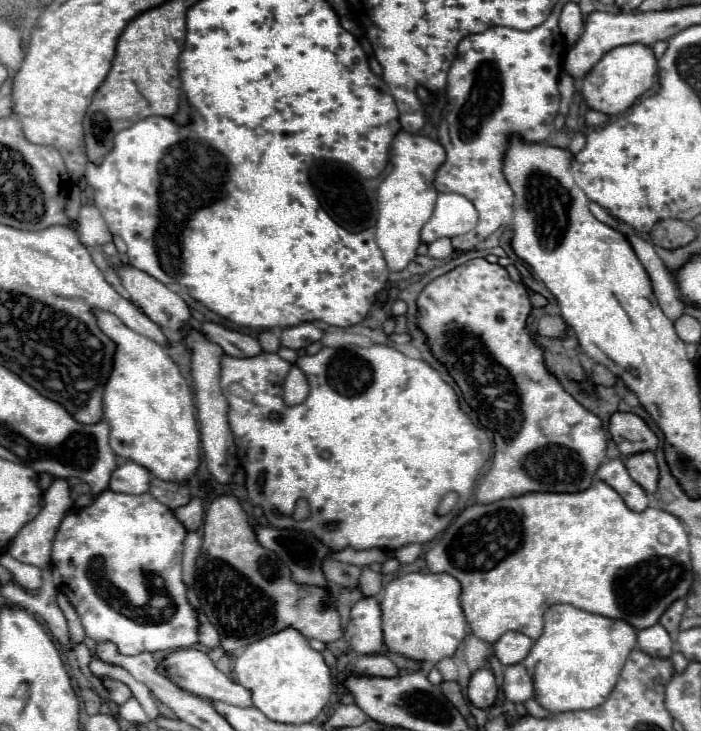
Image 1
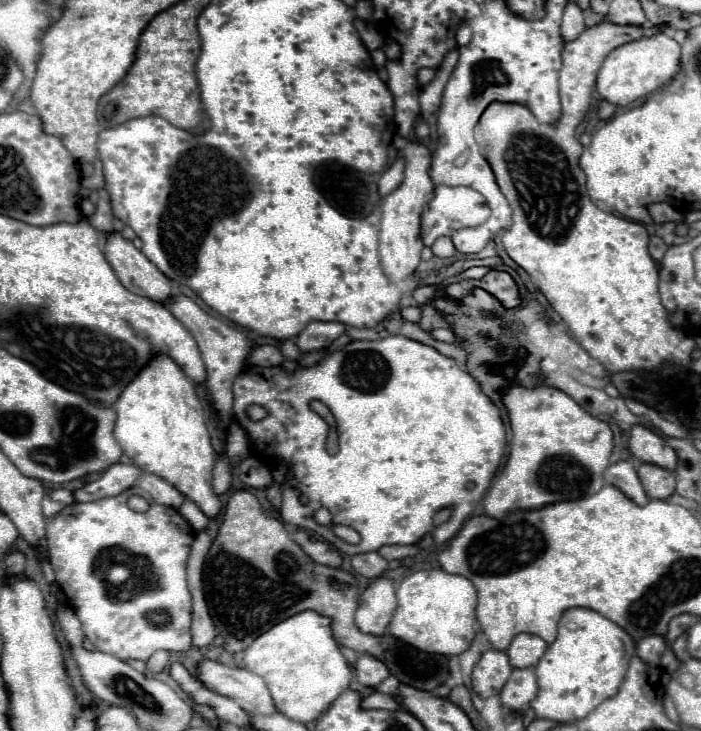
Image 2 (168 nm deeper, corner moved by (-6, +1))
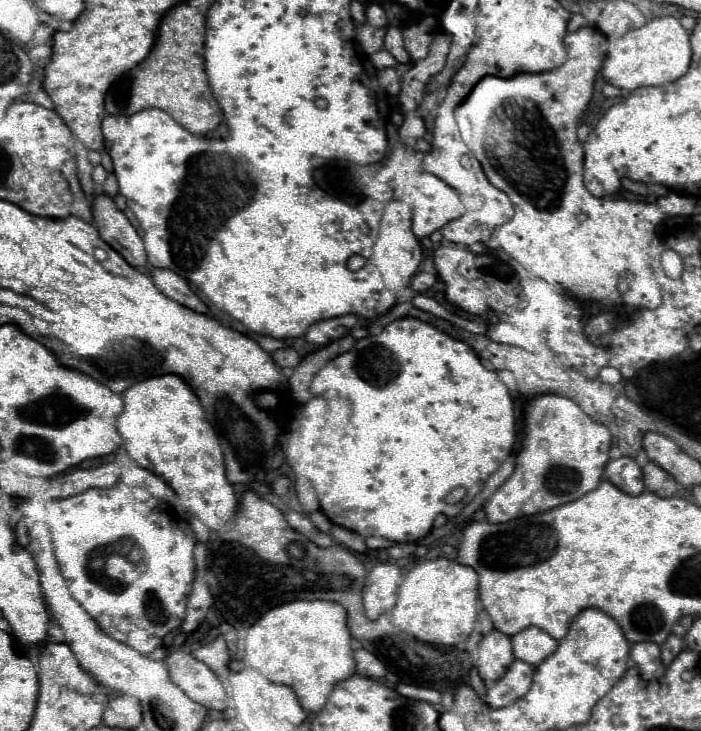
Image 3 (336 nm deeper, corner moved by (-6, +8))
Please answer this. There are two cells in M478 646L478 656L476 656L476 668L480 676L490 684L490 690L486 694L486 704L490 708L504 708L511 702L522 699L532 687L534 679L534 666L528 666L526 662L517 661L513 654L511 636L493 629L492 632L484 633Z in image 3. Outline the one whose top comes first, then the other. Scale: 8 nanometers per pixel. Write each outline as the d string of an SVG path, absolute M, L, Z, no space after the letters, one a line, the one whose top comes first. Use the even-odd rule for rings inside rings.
M493 629L489 634L484 633L479 643L478 656L476 656L476 668L478 668L480 676L484 680L488 680L488 682L499 680L507 672L509 666L512 665L512 661L515 660L511 636Z
M517 659L513 660L504 676L489 685L486 704L490 708L504 708L518 698L522 699L532 687L533 679L534 666L528 666L526 662Z

